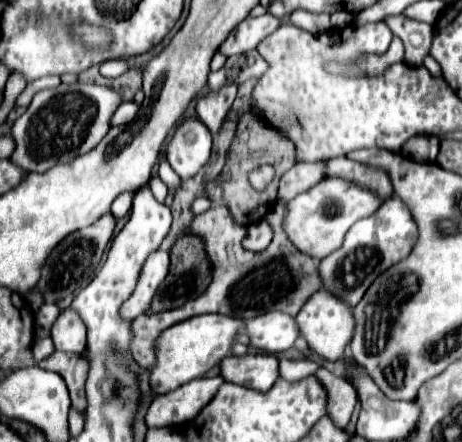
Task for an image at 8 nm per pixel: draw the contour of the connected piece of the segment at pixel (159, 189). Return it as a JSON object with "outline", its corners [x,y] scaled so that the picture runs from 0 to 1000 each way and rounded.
{"outline":[[[331,394],[323,414],[327,419],[327,432],[331,434],[335,450],[346,459],[355,459],[357,448],[364,439],[364,428],[348,410],[342,394]]]}

